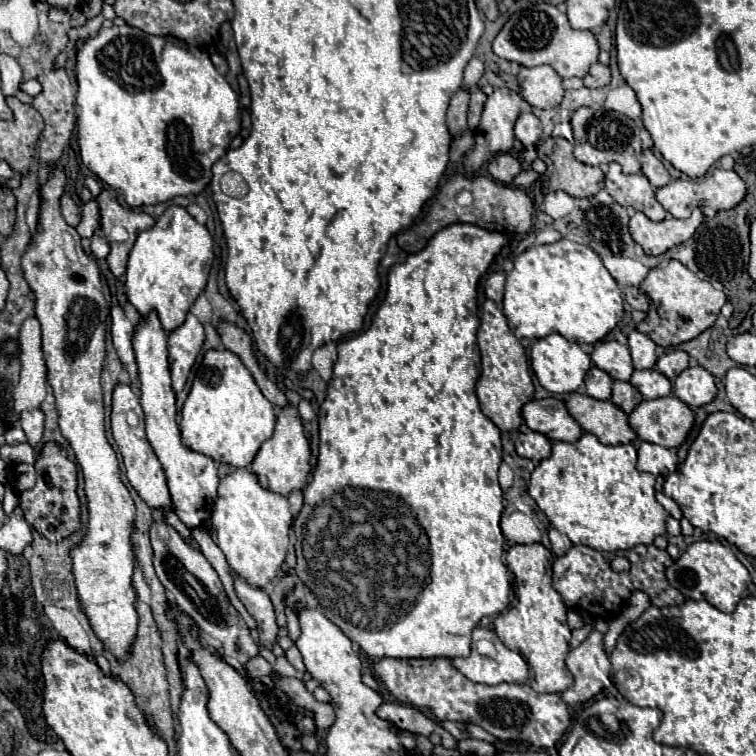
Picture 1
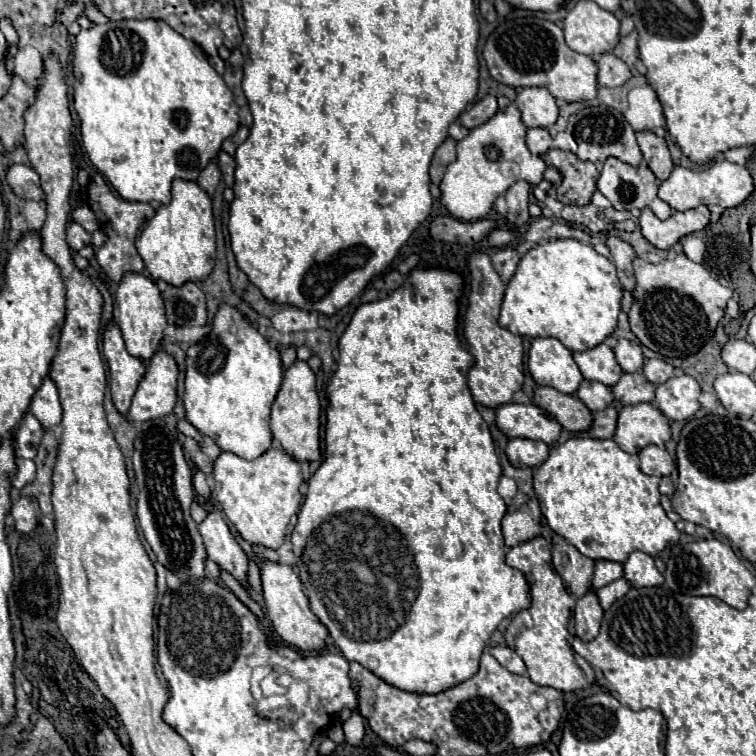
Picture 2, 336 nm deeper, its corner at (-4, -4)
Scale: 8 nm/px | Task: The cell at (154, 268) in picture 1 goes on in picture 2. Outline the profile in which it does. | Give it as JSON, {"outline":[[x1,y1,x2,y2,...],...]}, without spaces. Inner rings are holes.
{"outline":[[174,180,172,202,156,210,156,216,136,238,136,250,142,256,150,278,156,282,164,280,178,288,186,282,204,280,212,272,216,256,212,202,208,194,196,182]]}

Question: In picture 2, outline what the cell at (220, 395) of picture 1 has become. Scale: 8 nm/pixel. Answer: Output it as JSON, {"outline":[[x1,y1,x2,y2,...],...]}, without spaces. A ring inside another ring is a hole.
{"outline":[[222,304,214,316,212,330,186,352,186,392,184,410,186,420,204,436,212,438,224,452,232,452,244,460,262,456,272,446,270,434,270,406,282,384,282,364,278,350,270,348,268,340,250,326,250,322,232,306]]}

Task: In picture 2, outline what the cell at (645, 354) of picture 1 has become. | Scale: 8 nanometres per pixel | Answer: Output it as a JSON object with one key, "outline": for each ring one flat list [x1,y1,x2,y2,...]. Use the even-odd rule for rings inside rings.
{"outline":[[618,340,618,346,614,348,616,360,622,366,624,372,640,372,644,366,644,354,640,344,630,340]]}

